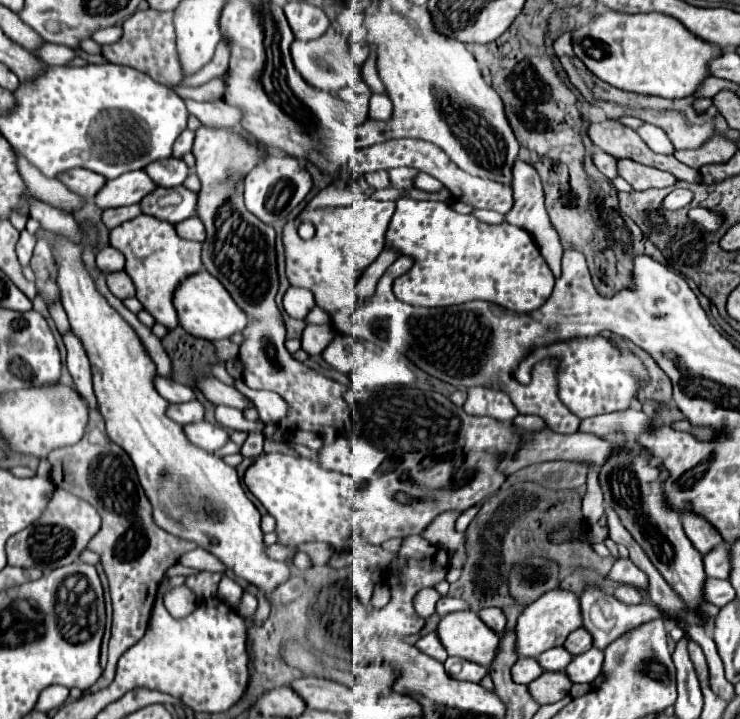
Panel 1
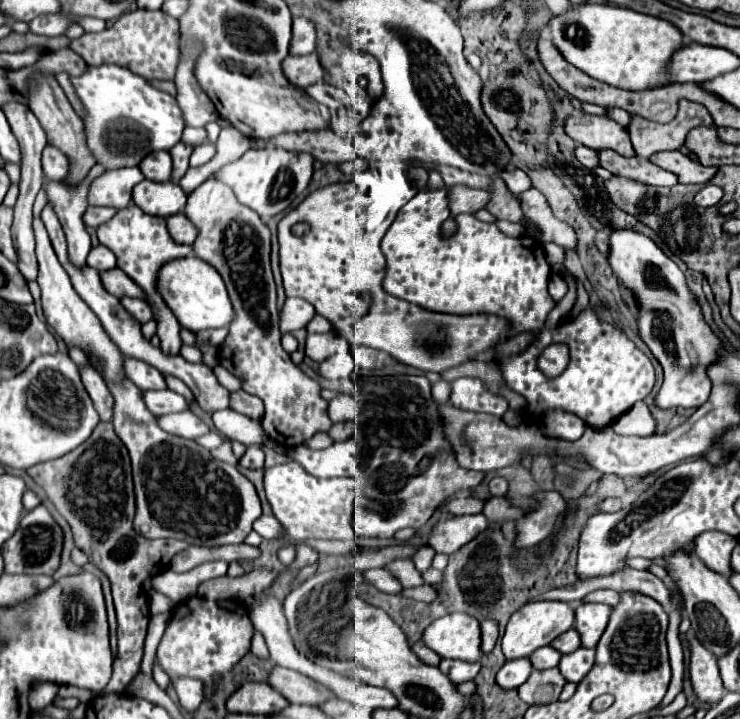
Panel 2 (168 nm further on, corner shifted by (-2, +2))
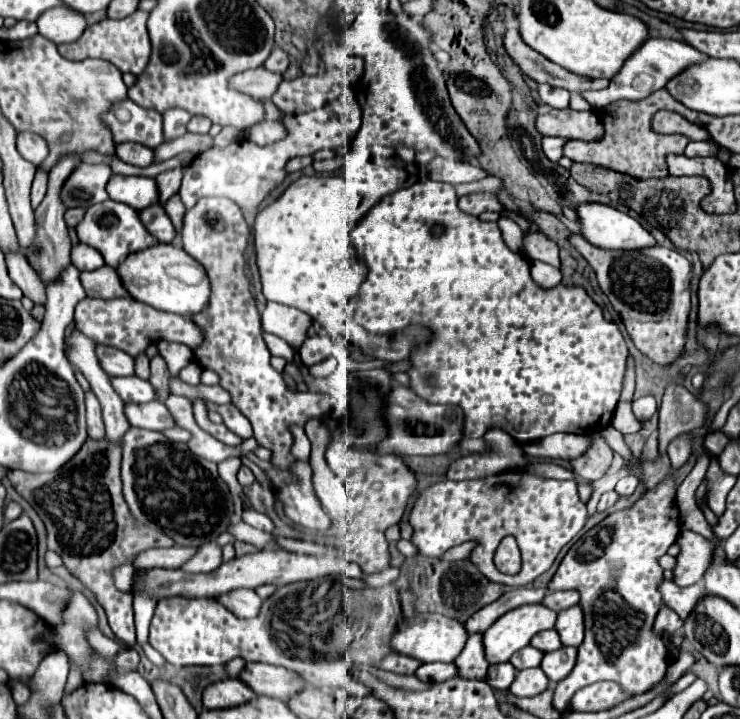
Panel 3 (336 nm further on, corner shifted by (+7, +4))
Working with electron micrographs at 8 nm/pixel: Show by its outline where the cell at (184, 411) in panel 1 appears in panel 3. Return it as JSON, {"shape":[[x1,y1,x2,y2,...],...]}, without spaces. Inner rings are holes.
{"shape":[[114,377,112,383,116,385,116,393,120,393,126,403,150,403,158,399,158,391,152,387,152,383,140,377]]}

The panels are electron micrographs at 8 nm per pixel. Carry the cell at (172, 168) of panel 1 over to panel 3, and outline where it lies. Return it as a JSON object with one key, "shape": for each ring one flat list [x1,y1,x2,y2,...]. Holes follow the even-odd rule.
{"shape":[[132,143,118,145,116,155,124,163,130,163,130,165,136,165,136,167,148,167,148,165,154,163,154,151,148,149,148,147,142,147,142,145,132,145]]}

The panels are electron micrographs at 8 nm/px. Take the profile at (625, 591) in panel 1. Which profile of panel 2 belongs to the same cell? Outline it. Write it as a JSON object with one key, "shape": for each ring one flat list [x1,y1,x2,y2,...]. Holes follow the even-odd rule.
{"shape":[[597,589,597,591,591,591,585,599,581,599,581,603,605,603,605,605,611,605,619,601,617,597,619,593,613,591,613,589]]}

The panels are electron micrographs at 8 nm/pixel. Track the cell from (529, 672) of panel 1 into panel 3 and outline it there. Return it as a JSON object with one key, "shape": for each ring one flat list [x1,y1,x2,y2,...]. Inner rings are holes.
{"shape":[[496,663,496,665,490,665,488,667,488,675,486,675,486,683,494,689,500,689,500,691,506,691,512,681,514,681,514,675,516,675,516,669,510,665,510,663]]}

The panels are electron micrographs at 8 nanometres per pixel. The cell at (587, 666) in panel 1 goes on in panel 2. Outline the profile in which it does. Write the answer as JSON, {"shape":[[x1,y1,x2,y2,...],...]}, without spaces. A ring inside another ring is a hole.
{"shape":[[579,647,577,651,561,657,561,661,559,661,559,671,561,671,561,675,563,675,567,681,579,683,579,681,589,673,589,669,593,667,593,663,595,663,595,649]]}

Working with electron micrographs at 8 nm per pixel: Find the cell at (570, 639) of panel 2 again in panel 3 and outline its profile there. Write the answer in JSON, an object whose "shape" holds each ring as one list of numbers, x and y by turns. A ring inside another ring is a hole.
{"shape":[[548,629,548,631,544,631,544,633,538,633,538,635,530,641,530,645,536,647,536,649,540,649,540,651,544,651,544,653,548,653,548,651,560,649,560,647,562,647,562,641,560,641,556,629]]}

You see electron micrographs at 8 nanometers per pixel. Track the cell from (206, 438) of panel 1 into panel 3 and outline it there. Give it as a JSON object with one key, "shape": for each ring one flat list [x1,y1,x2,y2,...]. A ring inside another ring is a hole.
{"shape":[[152,401,148,405,132,405,126,403,124,413,130,421,132,427,142,427,142,429,152,429,152,431,164,431,176,425,174,417,166,409,164,403]]}

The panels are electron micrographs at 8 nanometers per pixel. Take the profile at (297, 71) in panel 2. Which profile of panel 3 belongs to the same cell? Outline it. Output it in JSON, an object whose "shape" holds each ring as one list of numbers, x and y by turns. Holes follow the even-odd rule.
{"shape":[[266,67,250,69,232,77,234,89,240,89,242,93,252,93,252,97,260,97,260,99,272,97,282,81,284,81,282,73,274,73]]}

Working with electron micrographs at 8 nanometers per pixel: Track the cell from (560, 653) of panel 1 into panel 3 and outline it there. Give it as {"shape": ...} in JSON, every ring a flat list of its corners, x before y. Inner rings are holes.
{"shape":[[528,645,520,653,514,653,510,657,510,663,520,671,520,669,528,669,528,667,538,667,540,661,542,661,542,657,544,657,544,653,540,649]]}

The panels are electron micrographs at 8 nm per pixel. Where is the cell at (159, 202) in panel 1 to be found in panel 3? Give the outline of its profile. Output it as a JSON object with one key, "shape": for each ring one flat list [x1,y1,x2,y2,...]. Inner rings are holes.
{"shape":[[116,175,108,183,108,195,112,201,130,205,136,211,142,211,150,205,160,203,158,185,152,177,124,177]]}

